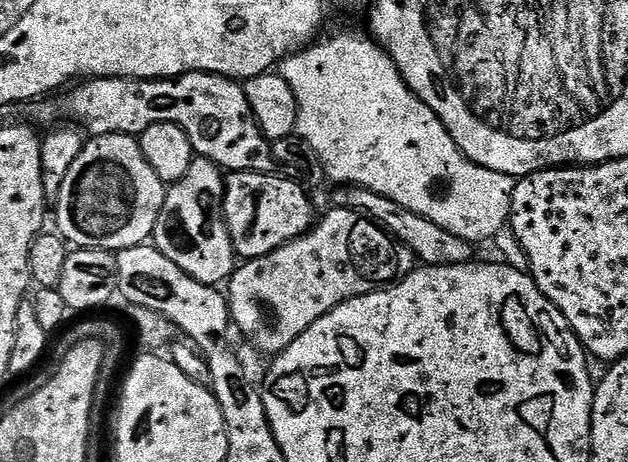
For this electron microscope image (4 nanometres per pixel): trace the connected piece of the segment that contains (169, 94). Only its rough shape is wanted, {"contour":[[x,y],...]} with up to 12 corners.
{"contour":[[92,77],[59,109],[91,137],[173,123],[232,173],[275,173],[243,85]]}

